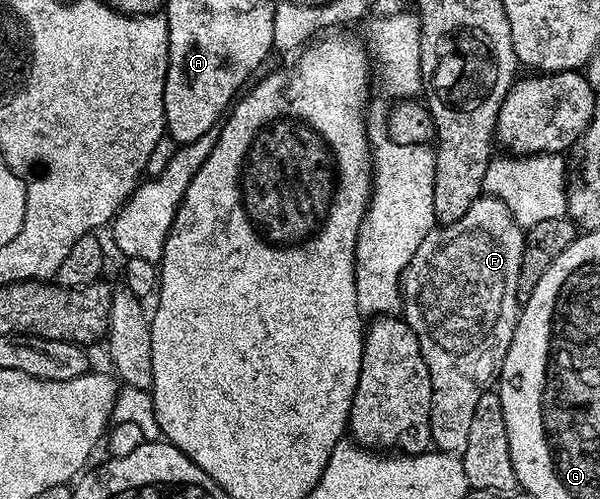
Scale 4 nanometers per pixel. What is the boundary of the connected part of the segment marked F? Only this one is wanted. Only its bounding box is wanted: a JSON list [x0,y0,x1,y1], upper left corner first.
[400,194,525,456]

